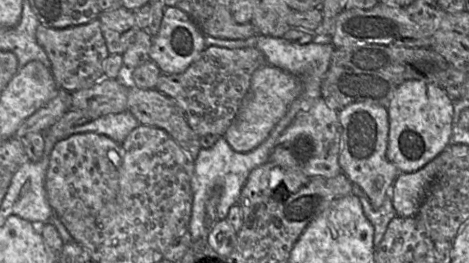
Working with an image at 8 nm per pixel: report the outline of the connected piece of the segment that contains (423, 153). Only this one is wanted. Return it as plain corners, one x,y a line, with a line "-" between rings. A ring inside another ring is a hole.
407,80
395,91
389,106
387,159
400,173
416,172
437,157
450,142
452,133
452,100
439,85

